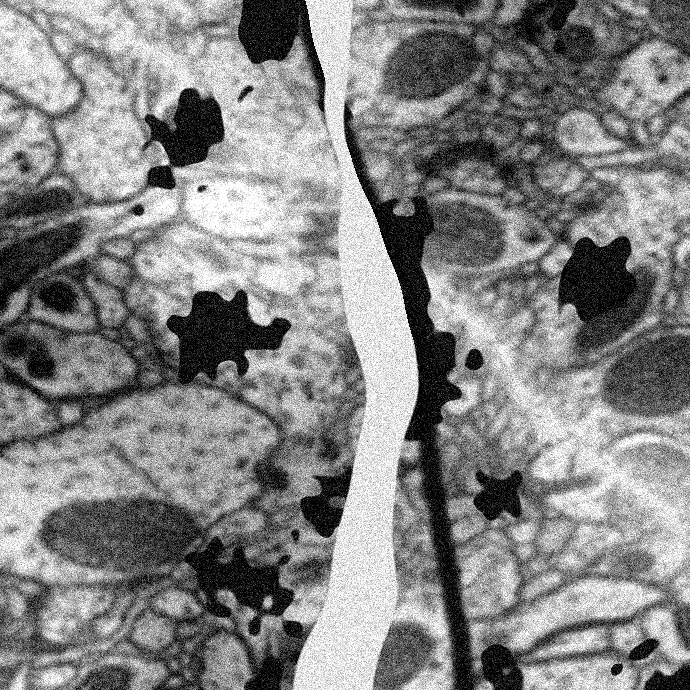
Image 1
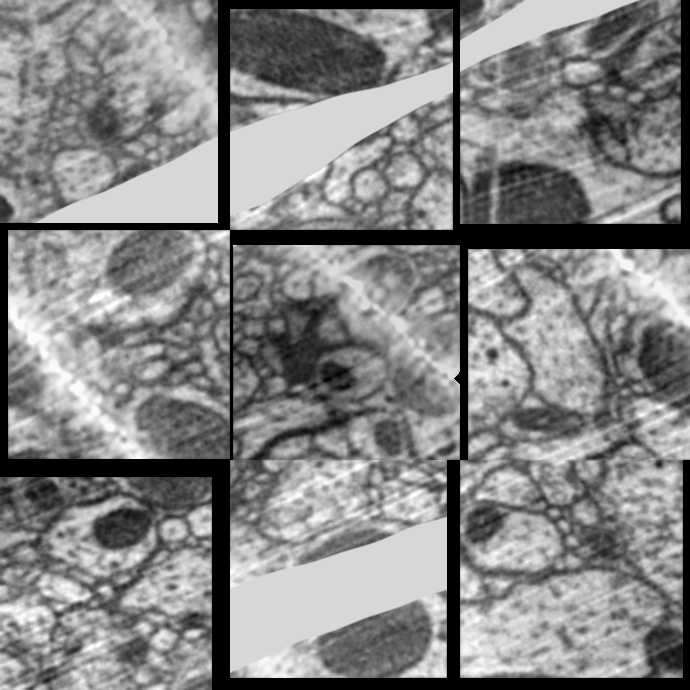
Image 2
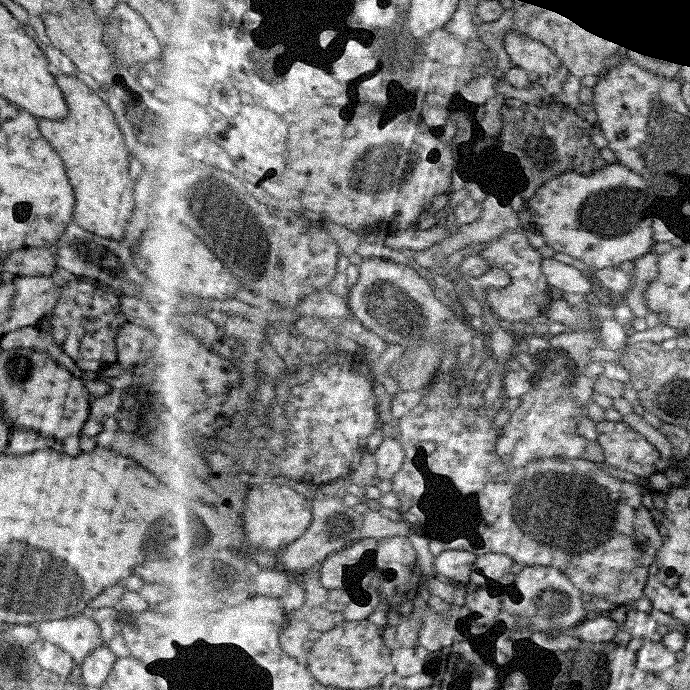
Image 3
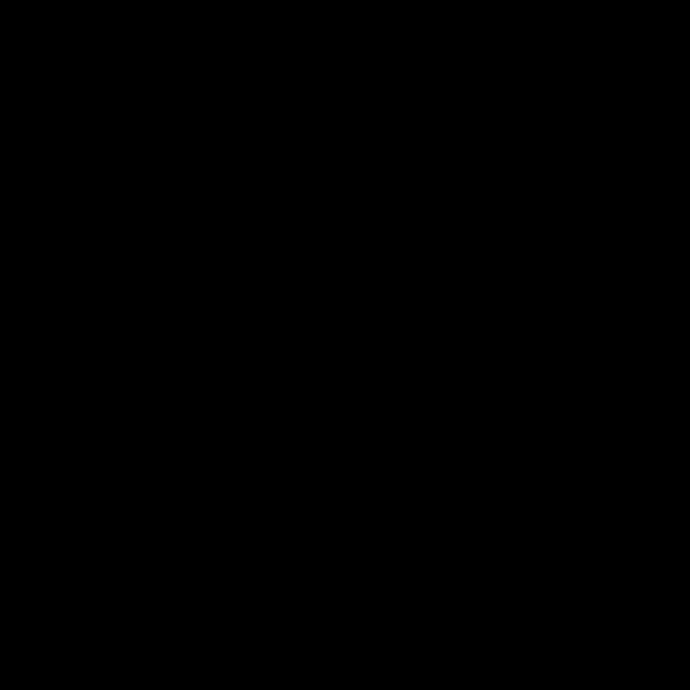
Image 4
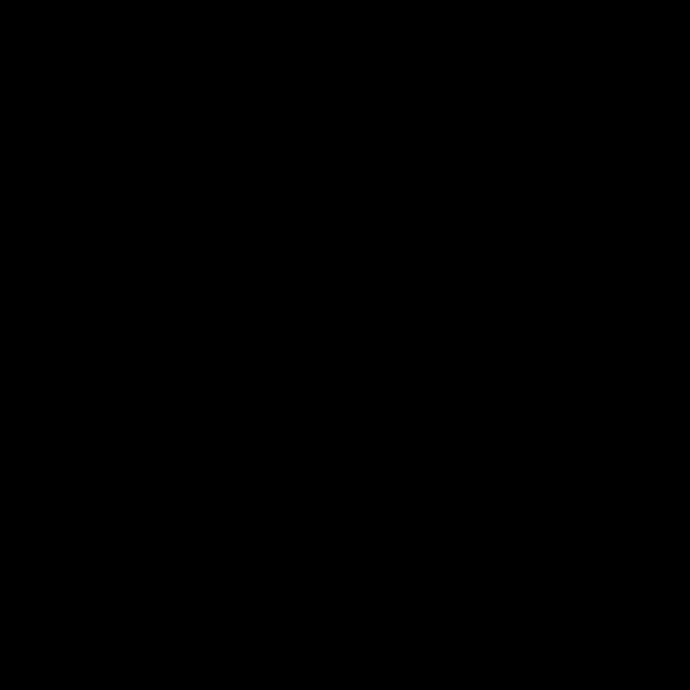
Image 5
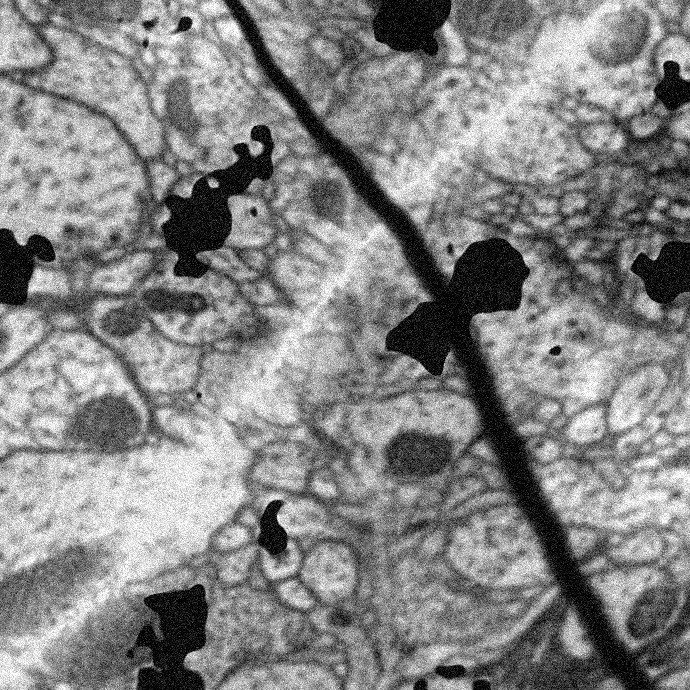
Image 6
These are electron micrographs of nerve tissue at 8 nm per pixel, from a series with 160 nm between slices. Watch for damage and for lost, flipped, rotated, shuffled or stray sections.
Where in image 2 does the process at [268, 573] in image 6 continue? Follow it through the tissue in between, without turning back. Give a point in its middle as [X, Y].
[337, 187]

